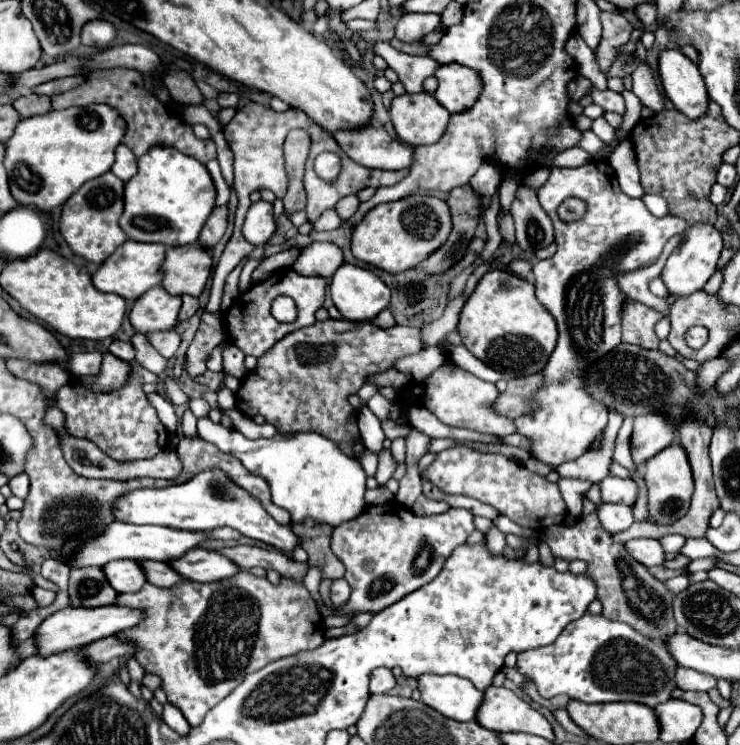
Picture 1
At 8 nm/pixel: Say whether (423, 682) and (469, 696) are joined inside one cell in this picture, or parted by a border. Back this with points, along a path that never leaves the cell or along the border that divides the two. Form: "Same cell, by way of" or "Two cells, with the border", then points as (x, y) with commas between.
Same cell, by way of (444, 696)

